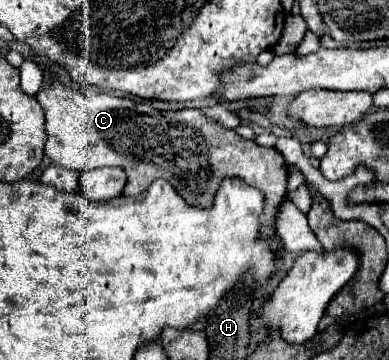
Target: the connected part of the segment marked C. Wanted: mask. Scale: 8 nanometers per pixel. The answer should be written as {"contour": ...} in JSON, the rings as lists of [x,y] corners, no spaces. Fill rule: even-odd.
{"contour":[[[60,84],[50,88],[42,88],[36,94],[38,104],[44,110],[46,118],[46,146],[44,152],[48,158],[70,170],[88,170],[92,166],[120,166],[124,168],[128,182],[124,188],[124,196],[142,194],[154,180],[168,180],[174,190],[192,206],[208,208],[214,202],[214,196],[224,178],[242,178],[248,186],[258,188],[264,194],[264,212],[260,214],[260,234],[258,238],[272,238],[276,234],[276,216],[280,204],[286,198],[288,184],[288,164],[284,156],[276,148],[258,146],[254,140],[240,138],[234,130],[220,126],[218,122],[206,118],[200,110],[176,110],[176,112],[160,112],[152,108],[148,102],[102,94],[94,90],[72,90]]]}

